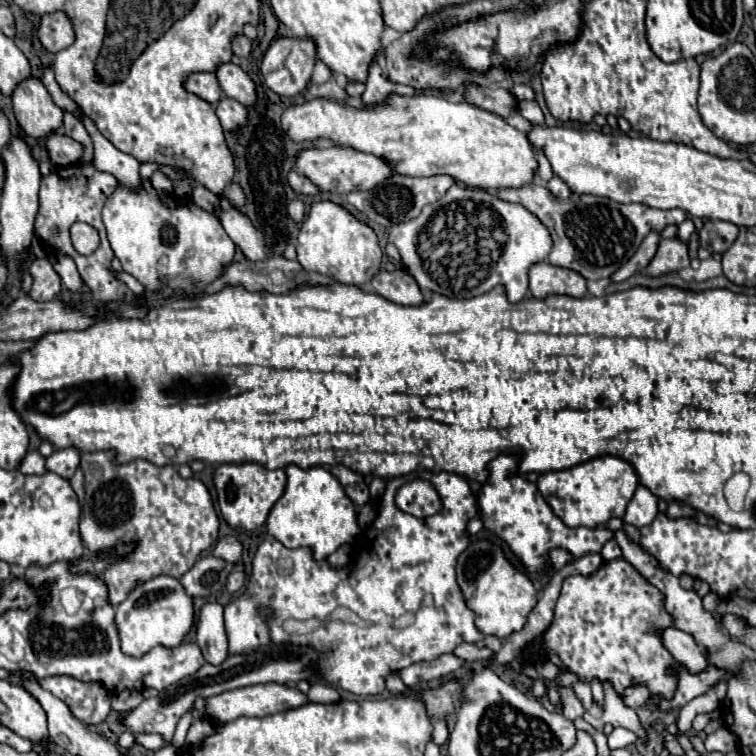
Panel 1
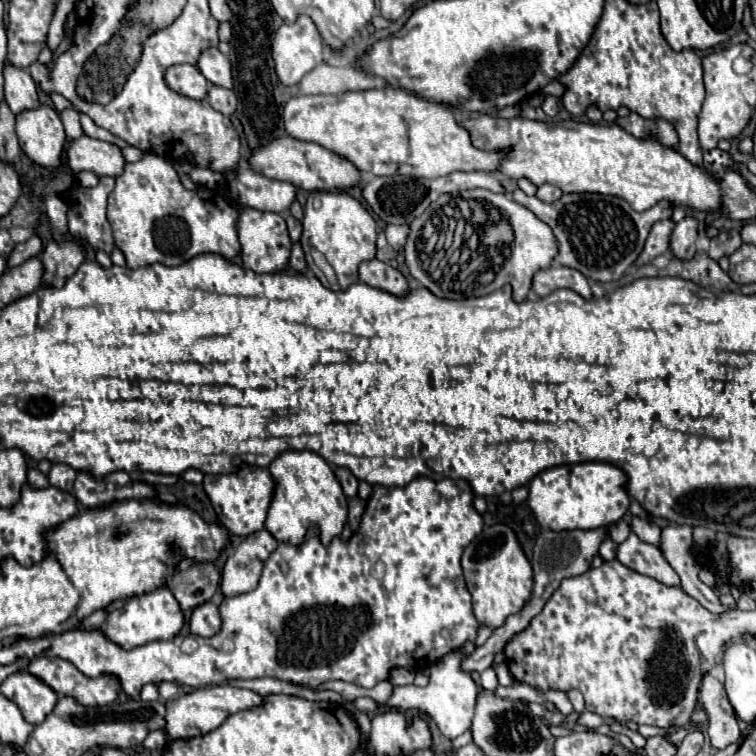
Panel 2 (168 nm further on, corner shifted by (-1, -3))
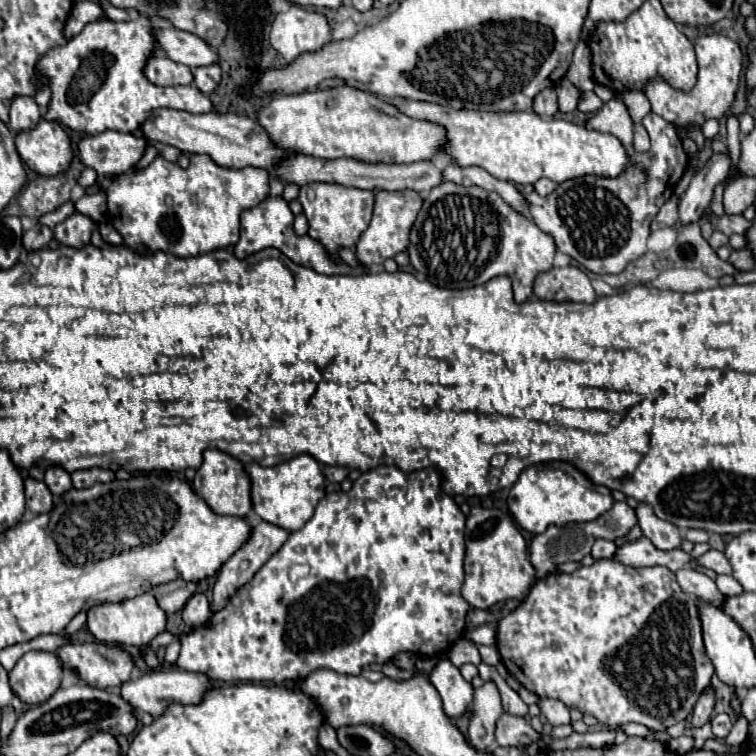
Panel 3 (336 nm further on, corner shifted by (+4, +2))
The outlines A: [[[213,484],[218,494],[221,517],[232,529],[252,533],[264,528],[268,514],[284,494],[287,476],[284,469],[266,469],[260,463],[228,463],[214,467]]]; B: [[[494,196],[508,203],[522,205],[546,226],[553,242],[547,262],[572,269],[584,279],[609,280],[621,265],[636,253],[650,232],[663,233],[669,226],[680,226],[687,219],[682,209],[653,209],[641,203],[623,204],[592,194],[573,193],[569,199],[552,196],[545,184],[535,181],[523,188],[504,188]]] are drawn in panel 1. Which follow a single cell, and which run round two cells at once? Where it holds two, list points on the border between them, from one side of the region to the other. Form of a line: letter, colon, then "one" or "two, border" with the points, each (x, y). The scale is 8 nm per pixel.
A: one
B: one

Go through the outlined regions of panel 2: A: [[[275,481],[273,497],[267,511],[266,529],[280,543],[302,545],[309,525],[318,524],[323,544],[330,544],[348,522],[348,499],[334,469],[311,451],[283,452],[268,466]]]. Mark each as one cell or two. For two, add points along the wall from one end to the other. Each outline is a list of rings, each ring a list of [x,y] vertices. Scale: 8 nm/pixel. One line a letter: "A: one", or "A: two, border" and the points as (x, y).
A: one

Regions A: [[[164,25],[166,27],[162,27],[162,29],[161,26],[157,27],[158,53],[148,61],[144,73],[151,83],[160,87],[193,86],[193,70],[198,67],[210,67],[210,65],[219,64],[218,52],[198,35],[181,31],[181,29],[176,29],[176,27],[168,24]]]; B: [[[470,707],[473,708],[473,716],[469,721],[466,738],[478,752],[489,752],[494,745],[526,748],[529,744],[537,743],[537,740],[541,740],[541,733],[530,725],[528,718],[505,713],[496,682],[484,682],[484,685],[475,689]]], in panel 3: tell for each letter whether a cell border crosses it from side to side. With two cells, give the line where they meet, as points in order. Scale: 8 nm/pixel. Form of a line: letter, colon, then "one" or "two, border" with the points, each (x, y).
A: two, border (158, 51), (162, 51), (173, 60), (186, 64), (193, 69)
B: two, border (504, 711), (494, 724), (493, 739), (495, 744)

